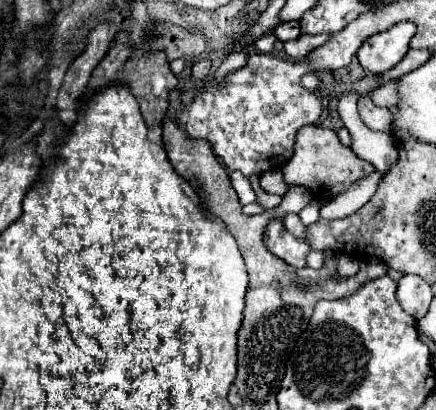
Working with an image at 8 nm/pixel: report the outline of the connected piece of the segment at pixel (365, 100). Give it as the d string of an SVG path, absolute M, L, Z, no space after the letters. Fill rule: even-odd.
M369 96L359 98L359 114L361 114L361 120L373 130L391 132L391 134L395 132L395 110L375 106Z

